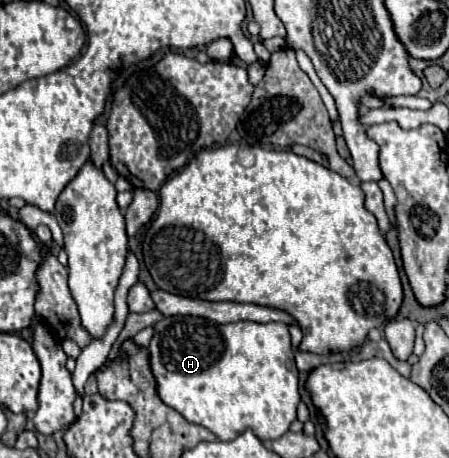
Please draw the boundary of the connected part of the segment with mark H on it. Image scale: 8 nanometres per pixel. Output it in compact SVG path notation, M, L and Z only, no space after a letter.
M170 316L154 324L156 332L148 346L150 364L158 380L158 396L164 404L180 412L188 422L200 424L214 432L218 440L234 440L244 430L252 430L262 442L276 440L288 432L296 420L296 408L300 402L298 392L298 368L290 346L288 326L282 322L234 322L216 324L196 316Z

